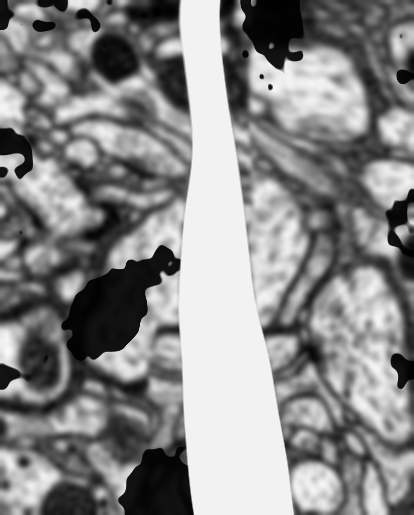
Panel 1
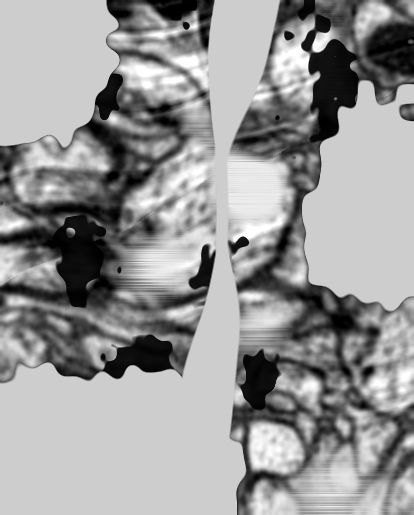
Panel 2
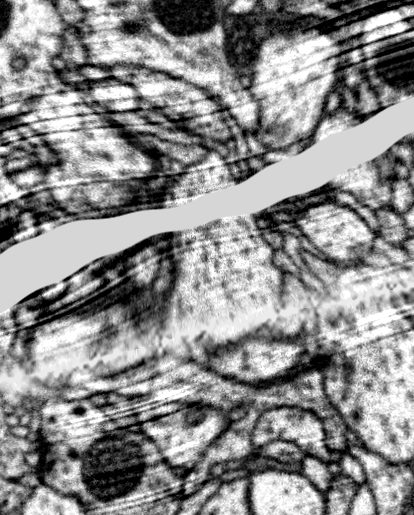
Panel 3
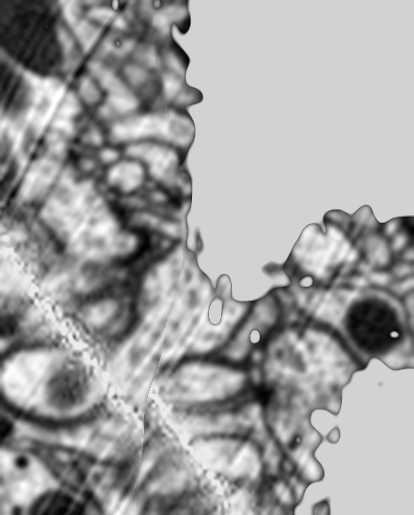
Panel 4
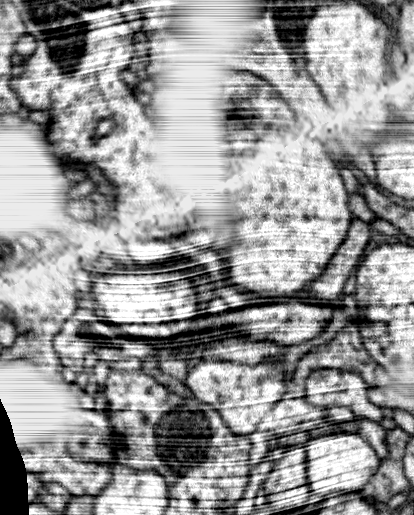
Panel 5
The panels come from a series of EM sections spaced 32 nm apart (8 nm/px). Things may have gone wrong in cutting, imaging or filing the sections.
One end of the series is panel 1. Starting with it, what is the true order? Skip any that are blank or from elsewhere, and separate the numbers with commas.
1, 4, 3, 2, 5

